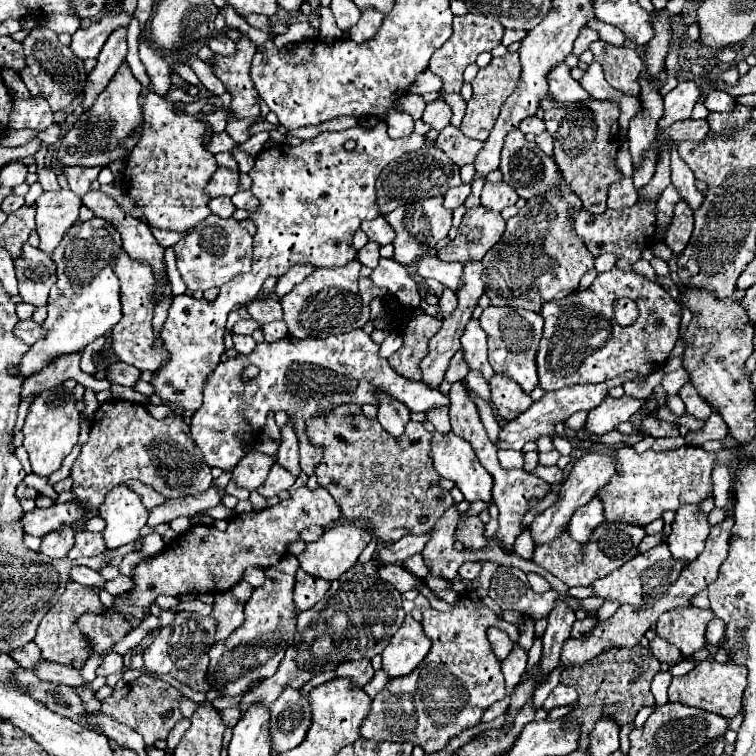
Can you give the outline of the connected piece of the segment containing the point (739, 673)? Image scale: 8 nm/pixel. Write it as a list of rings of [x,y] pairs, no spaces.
[[[708,658],[704,662],[698,662],[690,674],[674,678],[670,688],[668,688],[668,698],[670,698],[670,702],[680,702],[684,706],[702,708],[706,712],[714,712],[714,714],[730,720],[740,712],[742,692],[746,686],[746,674],[748,674],[746,666],[718,664],[716,660]]]

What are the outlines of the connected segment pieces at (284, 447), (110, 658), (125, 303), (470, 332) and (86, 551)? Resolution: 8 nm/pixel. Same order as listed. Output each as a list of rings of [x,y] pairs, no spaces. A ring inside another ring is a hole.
[[[288,420],[284,428],[280,430],[280,450],[278,450],[278,464],[284,466],[288,472],[298,476],[300,470],[300,452],[298,452],[298,436],[292,428],[292,422]]]
[[[110,652],[110,654],[104,658],[104,662],[98,666],[96,676],[108,676],[108,674],[114,674],[114,672],[120,672],[120,670],[122,670],[122,656]]]
[[[120,250],[116,264],[114,264],[114,274],[120,280],[120,294],[122,294],[122,320],[112,328],[112,350],[114,356],[120,362],[132,364],[138,370],[148,370],[156,372],[162,368],[164,360],[170,360],[168,350],[154,348],[156,334],[152,330],[152,316],[154,316],[154,292],[156,292],[156,278],[152,274],[152,268],[146,262],[138,262],[130,258],[124,250]]]
[[[470,320],[462,334],[462,348],[464,358],[472,370],[480,370],[486,380],[492,378],[494,370],[488,362],[488,344],[486,344],[486,332],[480,328],[480,320]]]
[[[78,530],[76,532],[76,544],[68,552],[68,558],[74,560],[74,558],[80,558],[80,556],[100,556],[102,552],[106,552],[106,544],[104,544],[102,534]]]

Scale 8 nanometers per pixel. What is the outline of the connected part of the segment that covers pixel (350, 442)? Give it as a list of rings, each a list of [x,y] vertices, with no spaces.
[[[342,404],[310,418],[306,422],[306,436],[312,446],[324,448],[324,458],[314,468],[318,484],[332,494],[332,498],[338,502],[342,510],[342,516],[348,522],[360,522],[364,526],[370,524],[372,534],[384,544],[392,544],[408,534],[412,536],[428,534],[436,524],[436,520],[440,518],[440,514],[454,502],[450,492],[440,488],[438,484],[440,474],[434,468],[430,452],[432,434],[424,428],[422,422],[410,420],[406,432],[400,438],[396,438],[388,434],[378,420],[366,418],[358,404]]]

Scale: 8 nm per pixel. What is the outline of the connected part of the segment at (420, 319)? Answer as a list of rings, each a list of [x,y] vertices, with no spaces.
[[[394,308],[392,310],[394,326],[392,330],[400,332],[404,338],[404,346],[396,350],[388,362],[390,366],[408,380],[420,380],[422,370],[420,362],[428,354],[428,340],[440,330],[440,320],[428,316],[426,312]]]

